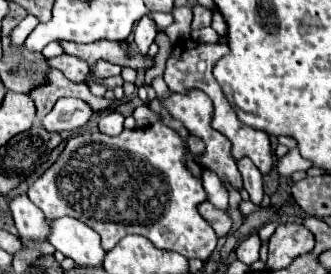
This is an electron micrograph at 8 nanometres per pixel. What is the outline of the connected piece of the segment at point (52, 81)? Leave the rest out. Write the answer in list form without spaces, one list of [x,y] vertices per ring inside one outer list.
[[[48,68],[46,72],[46,82],[40,84],[40,86],[34,86],[28,96],[34,100],[36,104],[36,118],[44,118],[50,108],[54,106],[54,102],[62,96],[74,96],[74,98],[80,98],[84,100],[86,104],[90,104],[92,110],[104,110],[104,108],[109,108],[117,102],[117,100],[109,99],[106,97],[96,98],[92,96],[88,84],[84,82],[72,82],[68,80],[60,70],[56,68]]]

